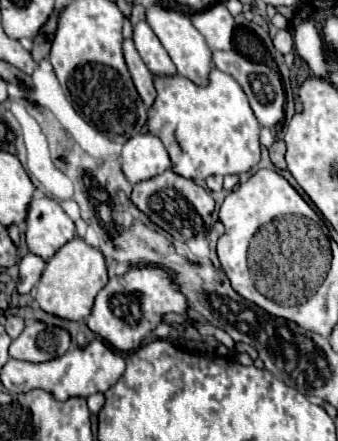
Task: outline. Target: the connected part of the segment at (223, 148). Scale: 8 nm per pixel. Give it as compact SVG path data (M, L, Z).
M211 68L207 86L197 86L185 76L153 76L157 98L147 110L147 128L159 136L169 152L171 170L183 178L203 182L213 174L243 174L259 162L259 122L239 82Z

